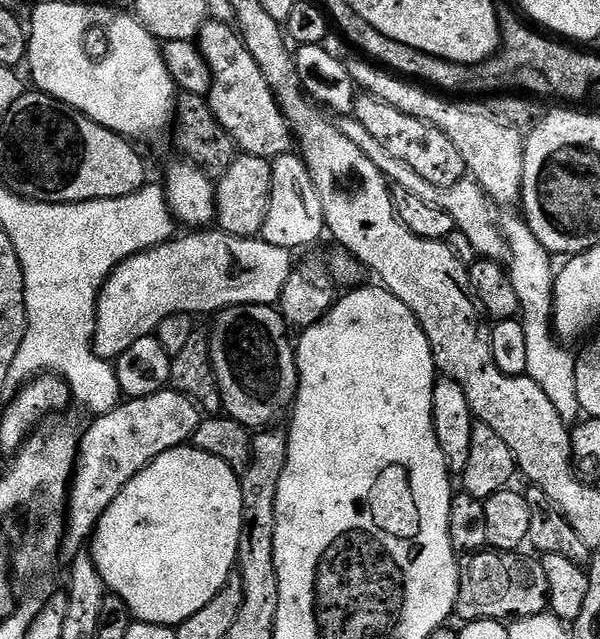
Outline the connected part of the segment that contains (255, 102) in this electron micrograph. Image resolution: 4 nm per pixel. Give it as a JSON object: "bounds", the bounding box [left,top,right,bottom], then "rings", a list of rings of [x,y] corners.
{"bounds":[198,19,294,162],"rings":[[[207,19],[200,28],[198,43],[212,75],[212,88],[206,97],[208,105],[214,118],[218,118],[230,138],[234,138],[237,149],[243,155],[257,156],[269,162],[291,153],[294,137],[288,119],[282,114],[266,82],[266,74],[262,74],[258,62],[254,62],[239,31],[231,23]]]}

